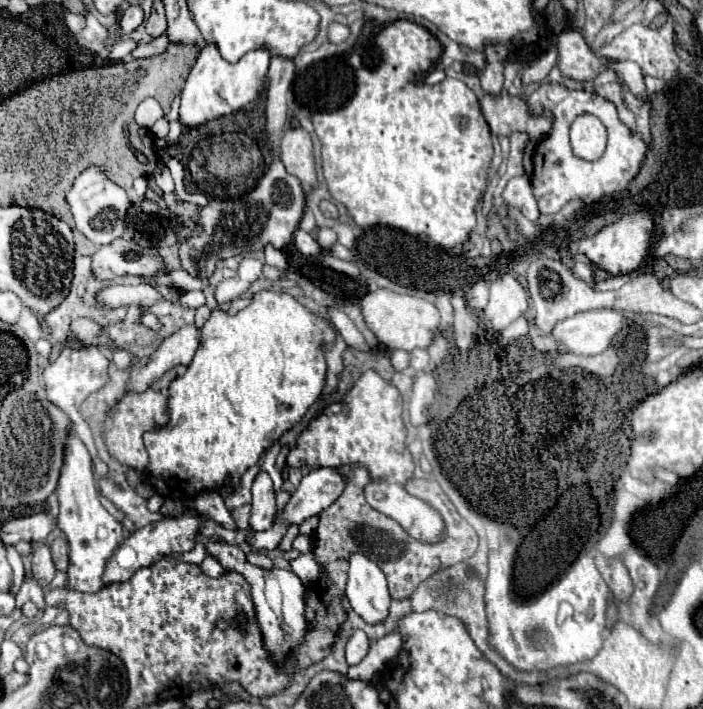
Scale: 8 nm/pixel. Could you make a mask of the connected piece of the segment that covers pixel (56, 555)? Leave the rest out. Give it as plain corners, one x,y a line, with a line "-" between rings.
56,540
50,546
50,552
52,552
52,560
54,560
56,570
66,572
66,568
68,568
68,544
62,540

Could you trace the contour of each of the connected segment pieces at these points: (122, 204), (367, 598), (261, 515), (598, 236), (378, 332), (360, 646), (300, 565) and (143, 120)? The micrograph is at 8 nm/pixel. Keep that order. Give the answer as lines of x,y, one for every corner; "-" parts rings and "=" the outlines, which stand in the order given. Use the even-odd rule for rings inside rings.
86,168
74,182
74,186
70,188
68,192
68,204
70,204
70,210
72,210
72,216
74,216
74,222
76,222
76,228
88,238
92,240
94,244
102,246
102,244
110,244
114,238
122,236
124,228
126,228
126,208
130,206
130,198
128,194
116,186
114,182
110,182
102,168
=
362,554
350,558
346,598
366,624
380,624
390,614
390,594
382,570
=
258,472
252,484
252,516
250,528
252,530
268,530
272,526
276,514
274,502
274,486
266,472
=
638,210
632,214
620,216
612,226
602,228
594,236
578,238
576,246
578,246
578,252
586,254
592,260
592,264
596,264
598,268
614,276
630,274
642,266
654,238
654,230
656,230
656,214
650,210
=
376,288
360,300
360,310
364,316
366,326
374,332
380,344
384,344
388,350
406,350
412,352
414,348
428,348
434,340
434,334
440,326
440,314
434,304
426,302
428,296
422,300
421,294
429,291
411,288
411,294
398,294
388,288
=
362,630
354,632
352,638
350,638
348,644
346,644
346,662
348,662
350,666
360,664
362,658
368,654
368,650
370,650
370,640
368,640
368,636
366,636
=
312,552
300,554
298,558
292,558
292,560
288,560
288,562
290,562
290,570
292,570
304,584
310,584
310,582
318,580
320,574
322,574
322,568
316,564
=
148,98
144,100
138,108
136,108
136,122
142,126
142,128
152,128
154,122
158,118
162,118
164,112
160,108
160,104
154,100
154,98

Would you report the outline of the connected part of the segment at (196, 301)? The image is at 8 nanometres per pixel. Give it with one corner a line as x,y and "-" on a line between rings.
182,292
178,304
182,308
200,308
204,304
204,292

